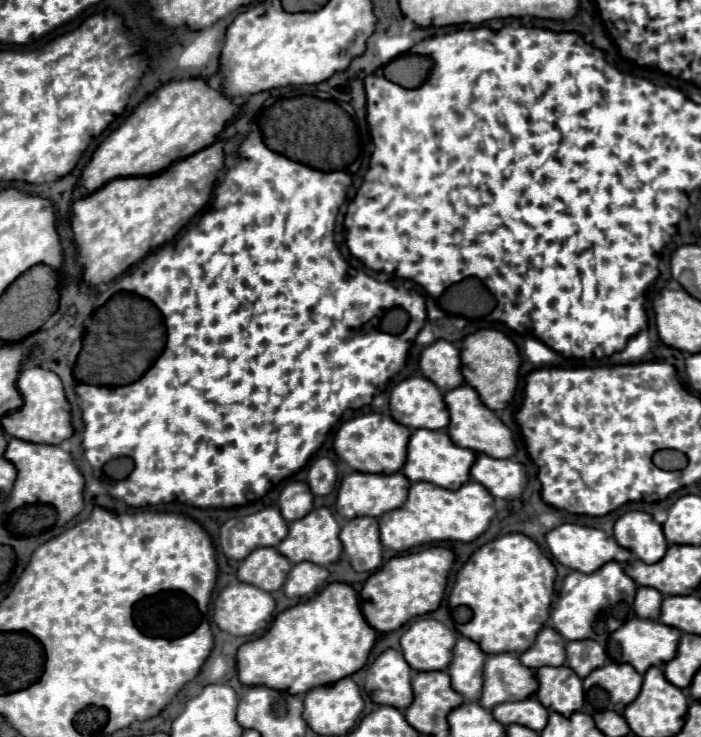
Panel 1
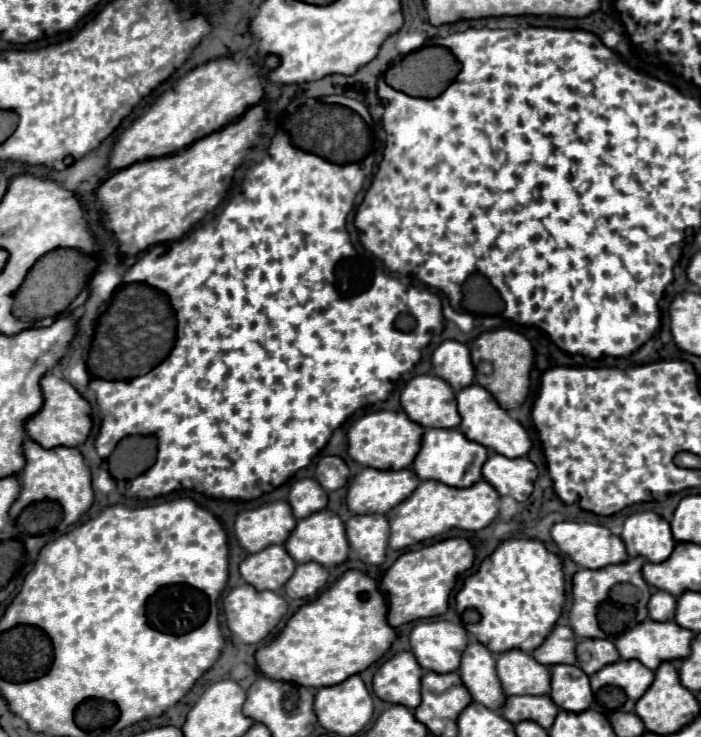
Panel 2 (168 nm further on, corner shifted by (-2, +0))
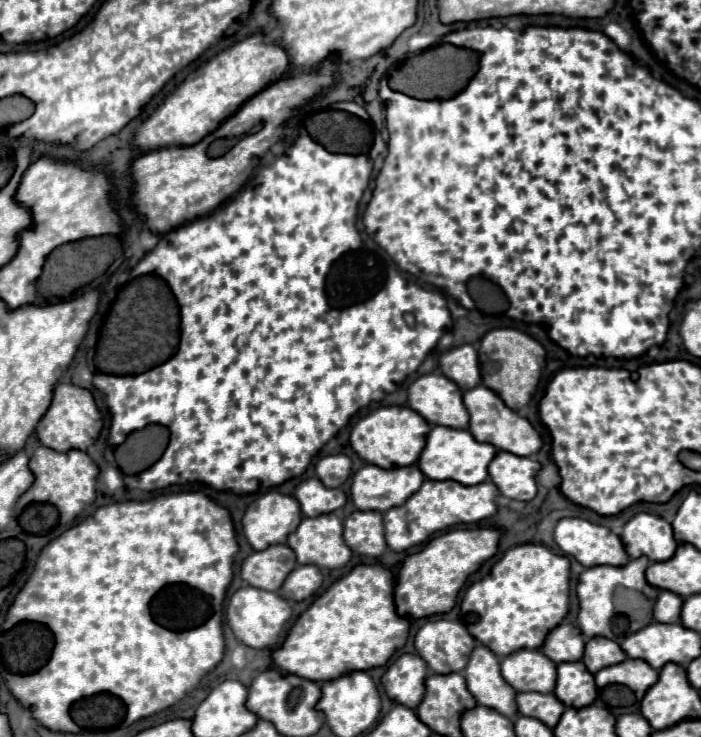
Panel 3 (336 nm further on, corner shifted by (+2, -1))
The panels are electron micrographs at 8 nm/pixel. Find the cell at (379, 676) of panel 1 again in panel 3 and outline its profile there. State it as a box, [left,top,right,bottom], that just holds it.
[382,653,428,711]

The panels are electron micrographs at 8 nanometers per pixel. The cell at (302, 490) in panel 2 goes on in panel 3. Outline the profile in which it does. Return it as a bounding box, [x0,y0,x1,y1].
[294,477,346,517]

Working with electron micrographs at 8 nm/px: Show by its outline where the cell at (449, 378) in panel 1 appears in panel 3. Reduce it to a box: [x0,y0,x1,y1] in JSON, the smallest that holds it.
[440,345,482,391]

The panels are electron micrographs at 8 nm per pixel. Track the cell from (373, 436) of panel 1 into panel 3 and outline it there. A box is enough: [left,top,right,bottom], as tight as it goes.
[350,405,432,469]

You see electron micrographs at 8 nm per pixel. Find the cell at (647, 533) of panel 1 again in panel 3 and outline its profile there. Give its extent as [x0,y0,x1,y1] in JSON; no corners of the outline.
[622,513,678,561]

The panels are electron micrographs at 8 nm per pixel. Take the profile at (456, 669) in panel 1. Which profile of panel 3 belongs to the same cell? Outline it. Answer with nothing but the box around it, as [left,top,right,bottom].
[464,645,518,717]

